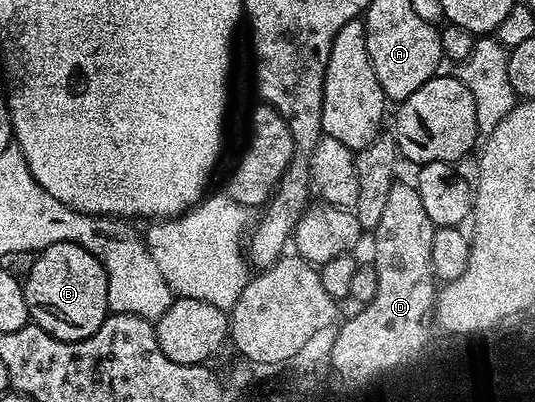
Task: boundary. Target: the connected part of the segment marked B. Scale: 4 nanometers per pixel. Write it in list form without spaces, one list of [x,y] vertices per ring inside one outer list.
[[[76,242],[53,244],[38,251],[22,284],[30,321],[57,340],[76,342],[93,336],[93,332],[97,332],[97,328],[101,328],[107,319],[109,284],[105,268],[97,256]]]

